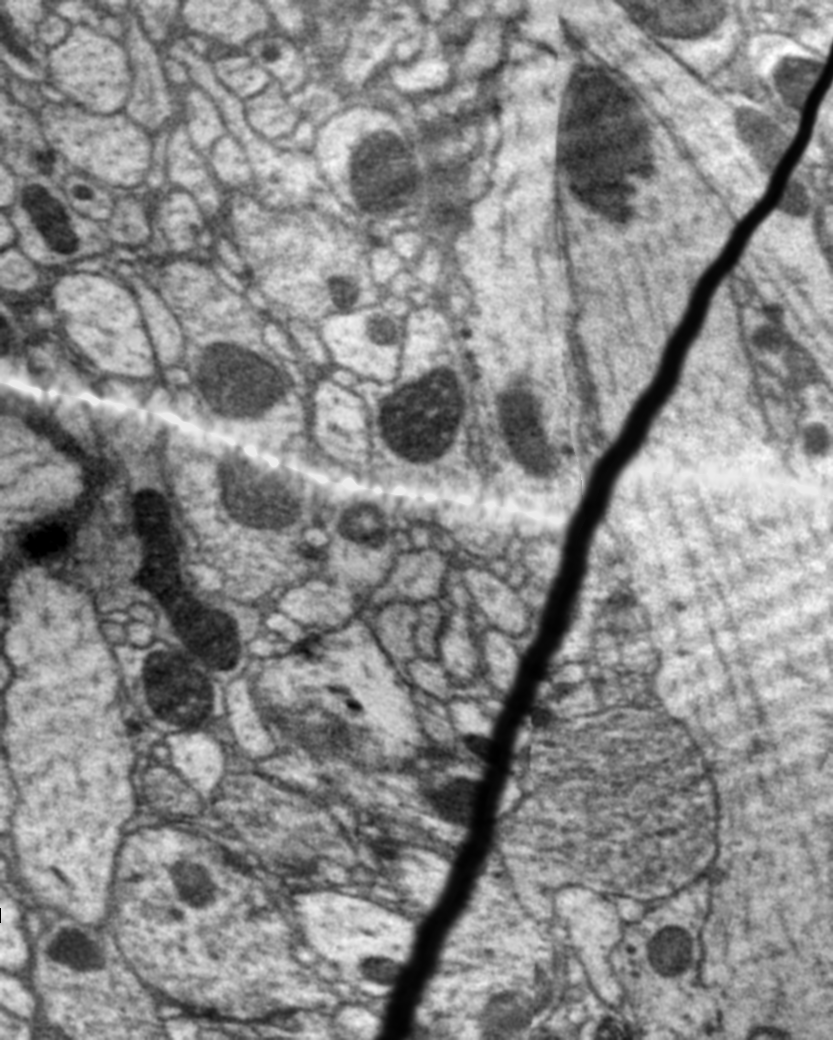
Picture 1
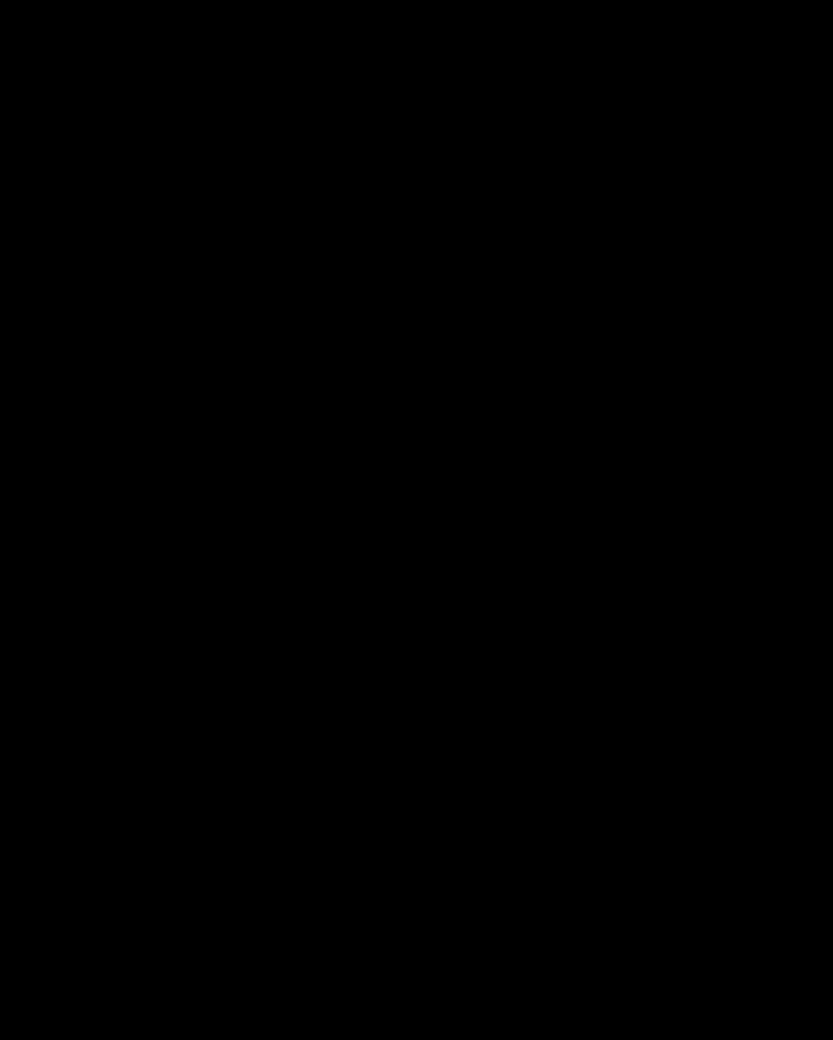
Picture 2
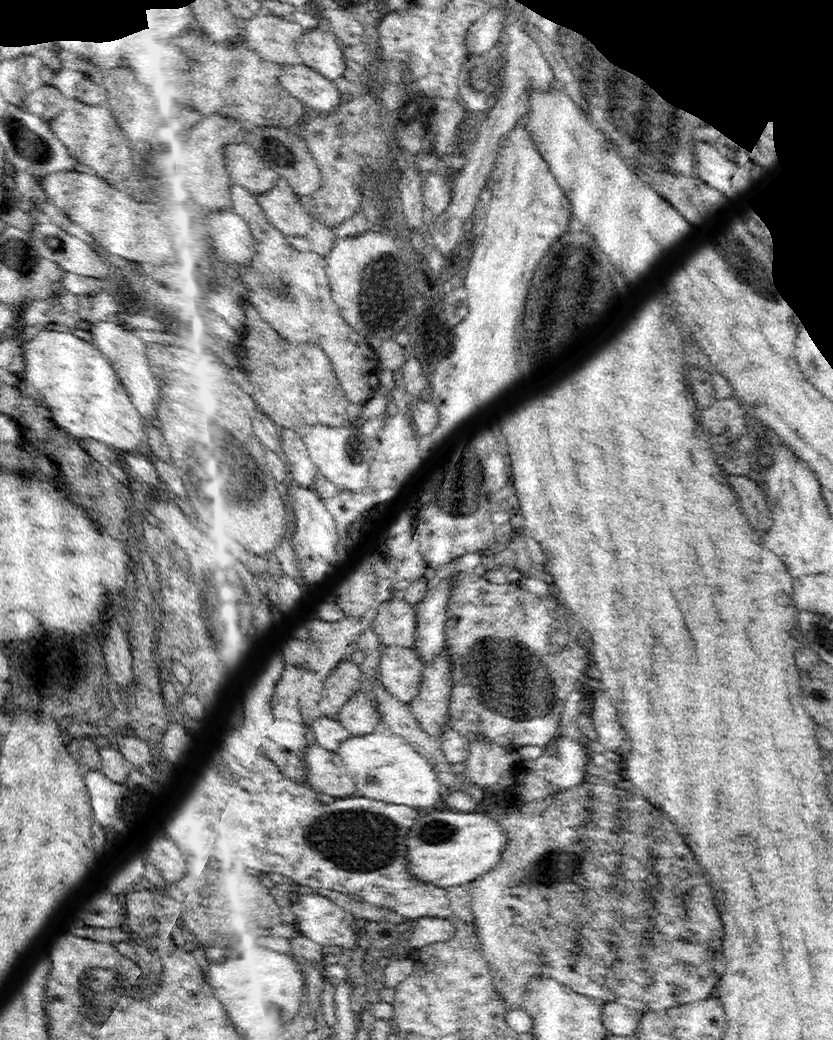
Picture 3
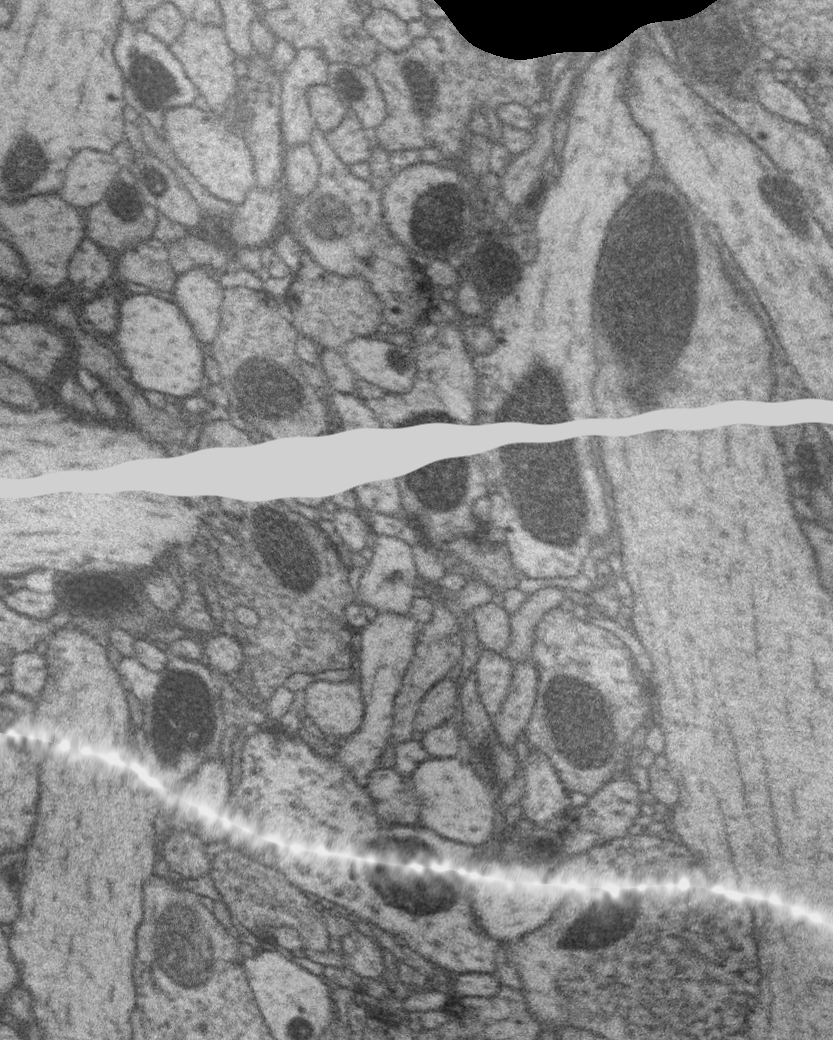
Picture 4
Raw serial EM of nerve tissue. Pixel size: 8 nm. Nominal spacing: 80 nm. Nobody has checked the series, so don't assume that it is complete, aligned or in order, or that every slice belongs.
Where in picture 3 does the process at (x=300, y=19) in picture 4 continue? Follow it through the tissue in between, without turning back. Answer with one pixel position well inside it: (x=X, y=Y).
(x=232, y=84)

